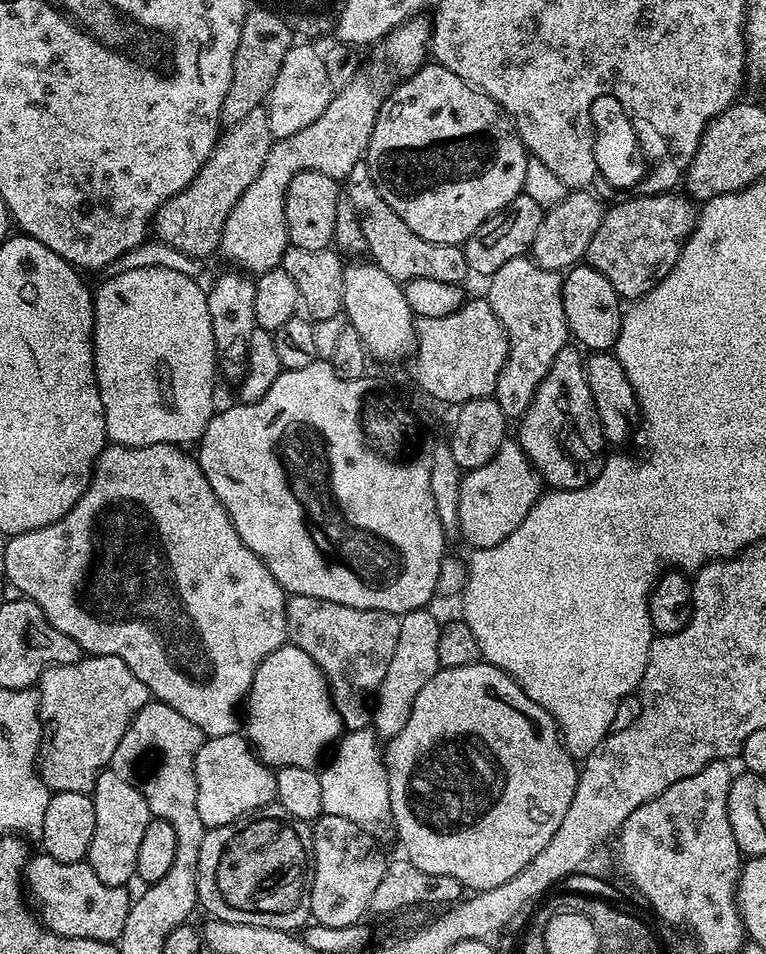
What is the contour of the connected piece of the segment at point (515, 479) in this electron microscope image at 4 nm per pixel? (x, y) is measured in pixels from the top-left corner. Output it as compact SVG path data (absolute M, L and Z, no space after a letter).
M505 438L498 446L498 454L486 462L486 466L467 469L460 477L458 494L458 526L460 536L473 549L498 546L502 538L514 534L522 526L522 518L542 495L539 472L528 461L519 439Z

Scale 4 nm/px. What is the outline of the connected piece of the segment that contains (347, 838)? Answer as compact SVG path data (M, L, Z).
M323 813L313 823L313 875L311 884L311 919L324 926L348 926L359 923L364 914L370 910L370 899L374 896L375 887L382 880L387 864L387 855L380 850L377 839L360 826L342 819L340 815Z

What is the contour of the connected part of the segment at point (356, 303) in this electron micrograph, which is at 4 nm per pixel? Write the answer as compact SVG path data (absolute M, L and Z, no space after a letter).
M371 262L349 263L344 270L343 315L358 330L369 357L376 360L400 360L411 357L416 347L416 320L406 302L401 281L390 278L386 270Z

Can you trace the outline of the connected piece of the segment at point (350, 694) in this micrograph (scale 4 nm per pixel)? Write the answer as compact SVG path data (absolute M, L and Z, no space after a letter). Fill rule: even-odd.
M289 595L287 602L288 640L294 646L298 646L298 650L306 650L306 654L310 654L310 658L314 658L314 662L322 670L324 679L328 681L332 702L336 706L336 711L340 713L341 725L350 732L369 727L373 706L370 697L380 687L382 678L386 678L386 670L390 670L390 658L394 658L394 646L398 646L400 617L386 610L342 606L326 598Z

